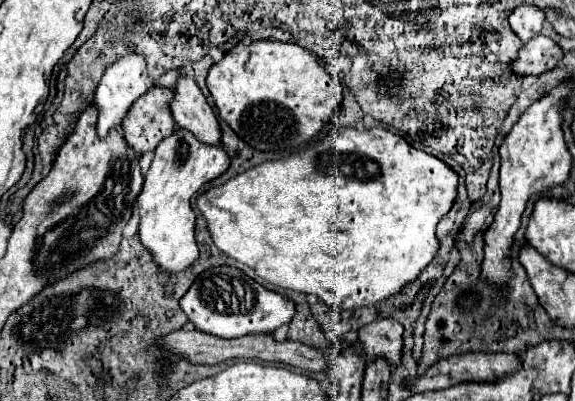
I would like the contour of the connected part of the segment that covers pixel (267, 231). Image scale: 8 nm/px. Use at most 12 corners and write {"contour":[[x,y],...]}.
{"contour":[[339,126],[205,190],[215,246],[373,306],[435,258],[457,174]]}

